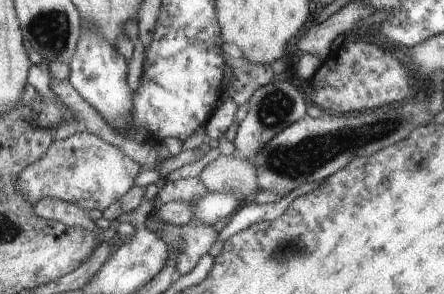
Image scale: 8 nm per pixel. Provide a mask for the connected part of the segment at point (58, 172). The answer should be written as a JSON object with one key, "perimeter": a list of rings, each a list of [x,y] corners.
{"perimeter":[[[80,129],[65,140],[54,141],[40,160],[26,166],[16,178],[16,188],[18,194],[31,204],[36,204],[42,198],[58,198],[76,204],[94,216],[128,194],[141,171],[143,168],[122,154],[120,148],[114,148],[100,136]]]}

